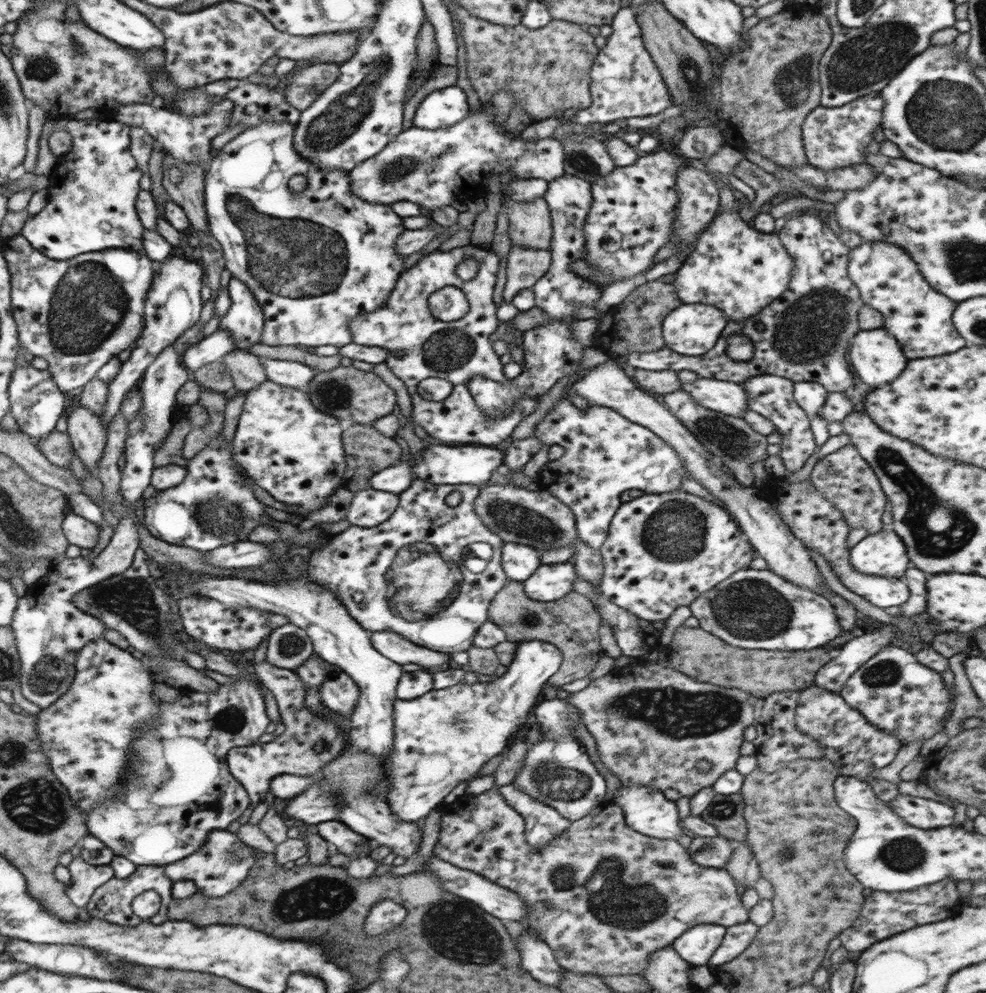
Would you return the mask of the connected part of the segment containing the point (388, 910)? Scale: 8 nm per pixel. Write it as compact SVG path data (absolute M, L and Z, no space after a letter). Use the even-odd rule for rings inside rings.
M380 900L369 912L364 923L365 933L369 937L382 936L386 932L394 929L405 919L407 910L393 900Z

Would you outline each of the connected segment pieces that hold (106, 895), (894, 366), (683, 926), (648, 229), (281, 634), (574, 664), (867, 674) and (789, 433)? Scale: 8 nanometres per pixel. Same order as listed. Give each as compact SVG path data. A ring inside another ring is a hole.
M136 866L136 870L128 876L128 878L116 878L115 876L111 878L107 884L100 886L96 889L94 896L91 897L90 904L86 907L89 914L94 918L104 919L106 922L116 923L120 926L138 926L143 920L151 922L153 925L159 925L160 923L169 920L167 912L168 905L172 902L172 885L173 882L166 878L165 866ZM146 890L153 890L161 896L161 907L159 911L150 918L143 919L134 914L132 910L132 901L141 892Z
M884 327L858 331L849 349L852 371L870 388L894 382L909 361L899 342Z
M495 788L480 794L479 796L465 796L462 795L460 798L457 798L454 803L446 804L443 807L442 818L441 818L441 831L439 832L439 839L437 840L437 844L431 849L432 854L436 855L436 857L454 865L462 870L468 870L470 872L474 872L479 874L480 876L487 878L490 882L494 882L498 886L507 888L508 890L513 890L517 892L523 899L524 902L527 902L529 909L529 916L525 918L525 920L521 920L521 923L528 931L534 931L544 942L548 943L548 946L551 946L551 949L555 951L555 955L559 965L566 971L572 971L575 973L582 973L587 975L598 975L599 977L603 977L604 975L640 975L641 972L645 969L645 966L648 966L647 959L649 958L649 954L652 954L655 950L663 949L665 946L670 946L673 944L674 939L678 938L682 933L685 933L686 930L691 929L693 926L699 924L719 924L725 927L731 927L738 924L744 924L749 920L749 911L743 907L742 901L740 897L738 897L738 888L736 887L736 881L732 878L730 872L728 872L725 868L710 868L702 865L698 865L692 861L690 854L684 849L678 841L676 840L660 840L659 838L652 838L650 836L644 836L635 830L632 830L625 821L625 814L621 809L621 806L614 804L613 802L609 802L600 807L596 807L592 812L589 812L586 816L579 818L578 820L571 821L570 826L558 837L555 838L552 842L548 842L548 845L544 845L544 847L530 847L528 845L527 840L524 836L525 831L525 822L522 816L516 812L515 808L512 808L507 802L506 799L500 796L500 792Z
M659 147L651 153L641 154L632 166L614 167L610 174L591 182L592 204L583 226L586 239L584 261L590 267L594 266L600 274L610 278L612 283L632 278L652 267L656 254L670 242L680 198L676 177L685 163L689 162L683 156Z
M294 623L275 628L267 640L265 660L278 668L294 670L315 654L310 637Z
M509 580L490 601L488 619L502 628L510 642L549 642L561 650L564 661L559 666L559 671L548 680L552 686L561 687L585 678L596 668L596 663L604 654L598 635L601 614L594 606L594 602L573 590L559 600L538 602L528 598L524 583Z
M904 645L885 646L869 658L845 682L839 692L843 701L858 710L870 725L894 735L902 744L932 738L945 728L944 716L954 701L954 690L948 688L939 672L916 660Z
M764 374L764 376L754 376L750 380L742 383L745 393L748 393L748 408L765 416L770 422L776 425L777 432L783 436L782 450L778 456L785 464L786 470L791 474L798 472L806 464L806 460L816 452L817 446L811 429L811 422L805 410L795 401L793 397L792 380Z

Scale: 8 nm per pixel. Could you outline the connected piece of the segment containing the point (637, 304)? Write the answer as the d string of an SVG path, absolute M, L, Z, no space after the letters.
M658 280L646 282L630 292L626 299L600 320L600 349L611 356L620 353L645 353L665 347L662 327L665 317L679 308L683 303L678 299L675 286Z

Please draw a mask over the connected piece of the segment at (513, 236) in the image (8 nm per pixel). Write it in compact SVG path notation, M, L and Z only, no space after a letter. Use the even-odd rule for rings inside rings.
M502 195L501 206L508 218L508 233L513 246L550 250L552 225L550 207L544 198L515 201Z

